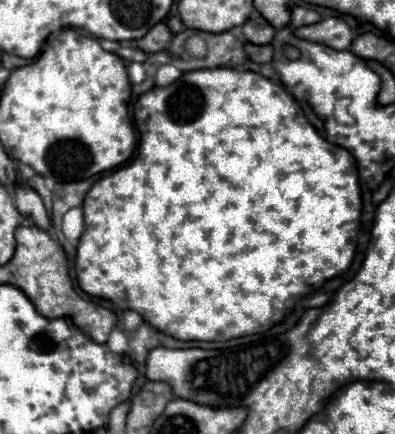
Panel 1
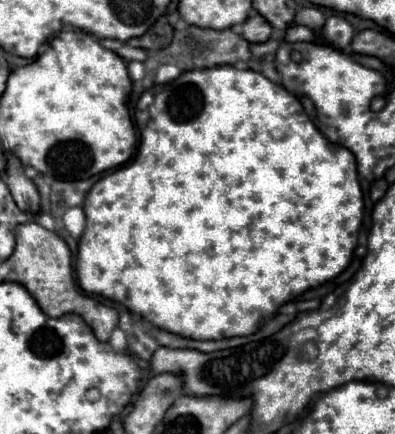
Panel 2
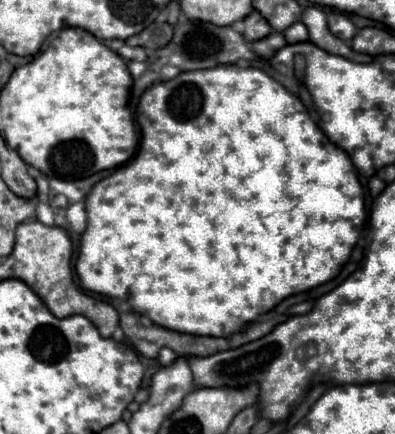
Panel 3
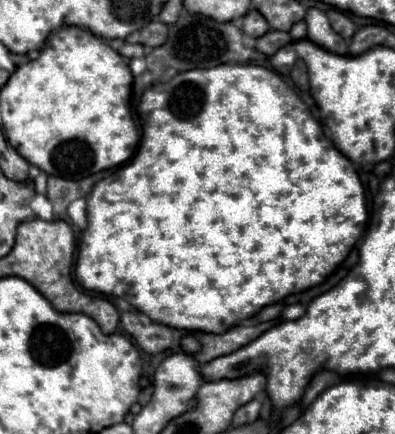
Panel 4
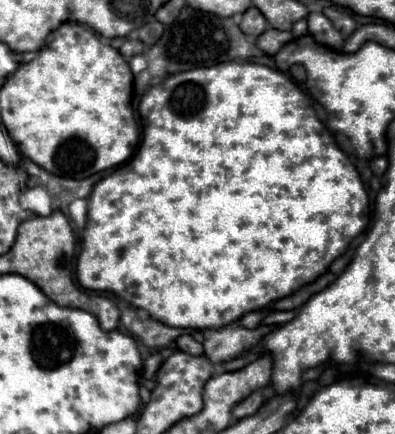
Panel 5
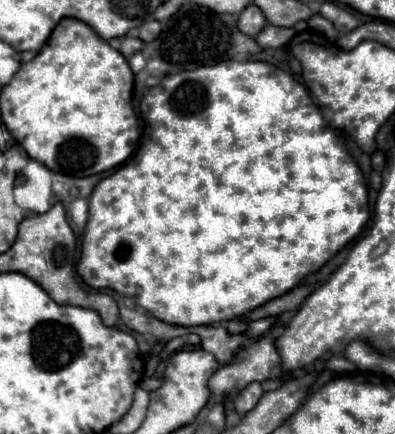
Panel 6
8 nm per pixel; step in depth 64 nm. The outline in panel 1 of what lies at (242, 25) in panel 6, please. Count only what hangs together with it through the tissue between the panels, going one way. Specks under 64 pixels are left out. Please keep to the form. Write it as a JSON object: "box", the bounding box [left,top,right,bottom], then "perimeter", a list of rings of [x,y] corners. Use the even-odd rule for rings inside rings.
{"box":[242,16,276,44],"perimeter":[[[262,16],[250,18],[250,20],[242,26],[242,30],[244,30],[246,40],[252,42],[252,44],[270,44],[272,38],[274,38],[274,34],[276,34],[276,30],[274,30]]]}

